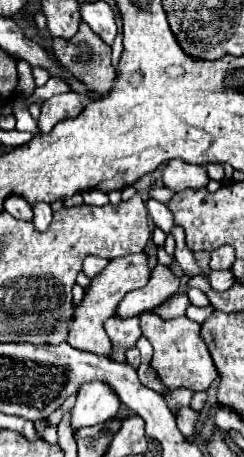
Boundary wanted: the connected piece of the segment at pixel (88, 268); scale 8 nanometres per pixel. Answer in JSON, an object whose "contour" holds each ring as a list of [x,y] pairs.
{"contour":[[[87,257],[85,263],[83,263],[83,273],[93,279],[93,275],[99,275],[99,271],[103,271],[103,267],[107,267],[107,259],[101,259],[101,257]]]}

